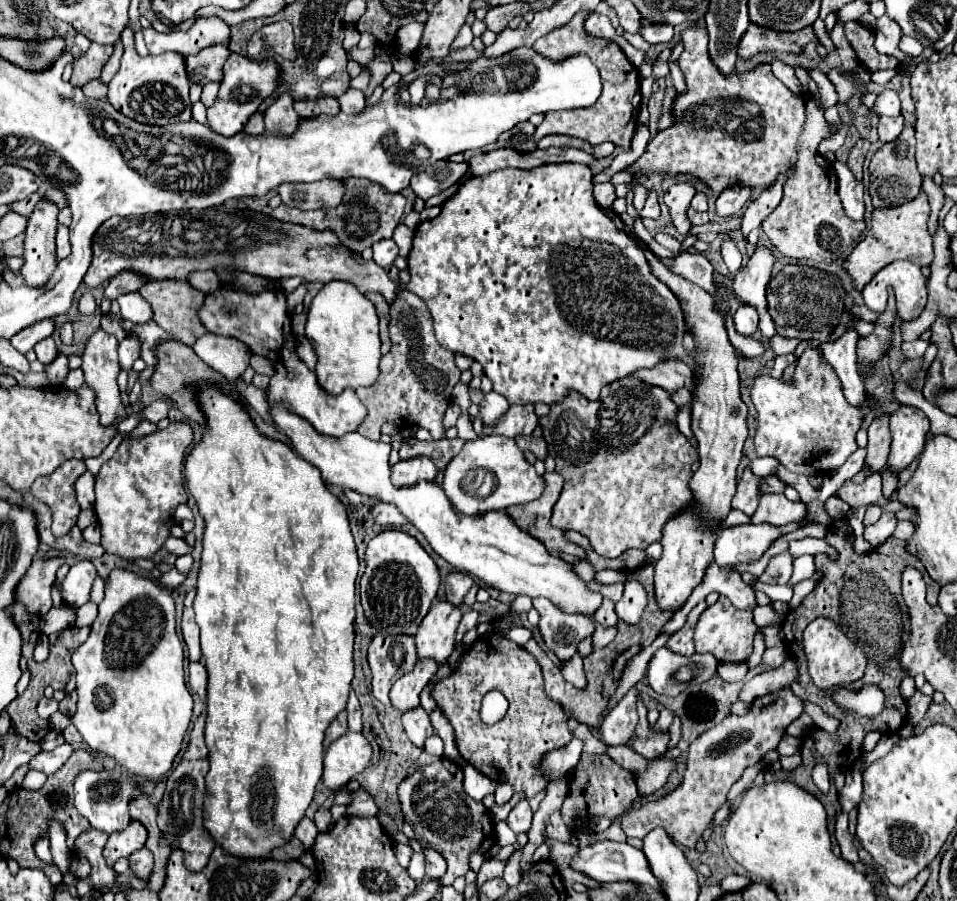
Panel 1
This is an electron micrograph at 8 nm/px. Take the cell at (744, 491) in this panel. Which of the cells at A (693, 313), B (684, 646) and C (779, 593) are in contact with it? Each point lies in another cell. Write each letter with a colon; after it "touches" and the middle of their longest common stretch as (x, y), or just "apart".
A: touches (731, 500)
B: apart
C: apart

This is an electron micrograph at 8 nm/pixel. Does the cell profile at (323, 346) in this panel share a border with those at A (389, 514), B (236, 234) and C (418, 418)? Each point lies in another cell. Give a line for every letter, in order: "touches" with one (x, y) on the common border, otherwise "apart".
A: apart
B: touches (346, 281)
C: touches (376, 378)

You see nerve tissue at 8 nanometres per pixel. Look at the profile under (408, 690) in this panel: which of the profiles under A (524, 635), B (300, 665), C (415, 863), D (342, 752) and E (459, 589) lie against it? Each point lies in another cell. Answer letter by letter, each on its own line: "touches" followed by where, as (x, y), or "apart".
A: apart
B: apart
C: apart
D: apart
E: apart

